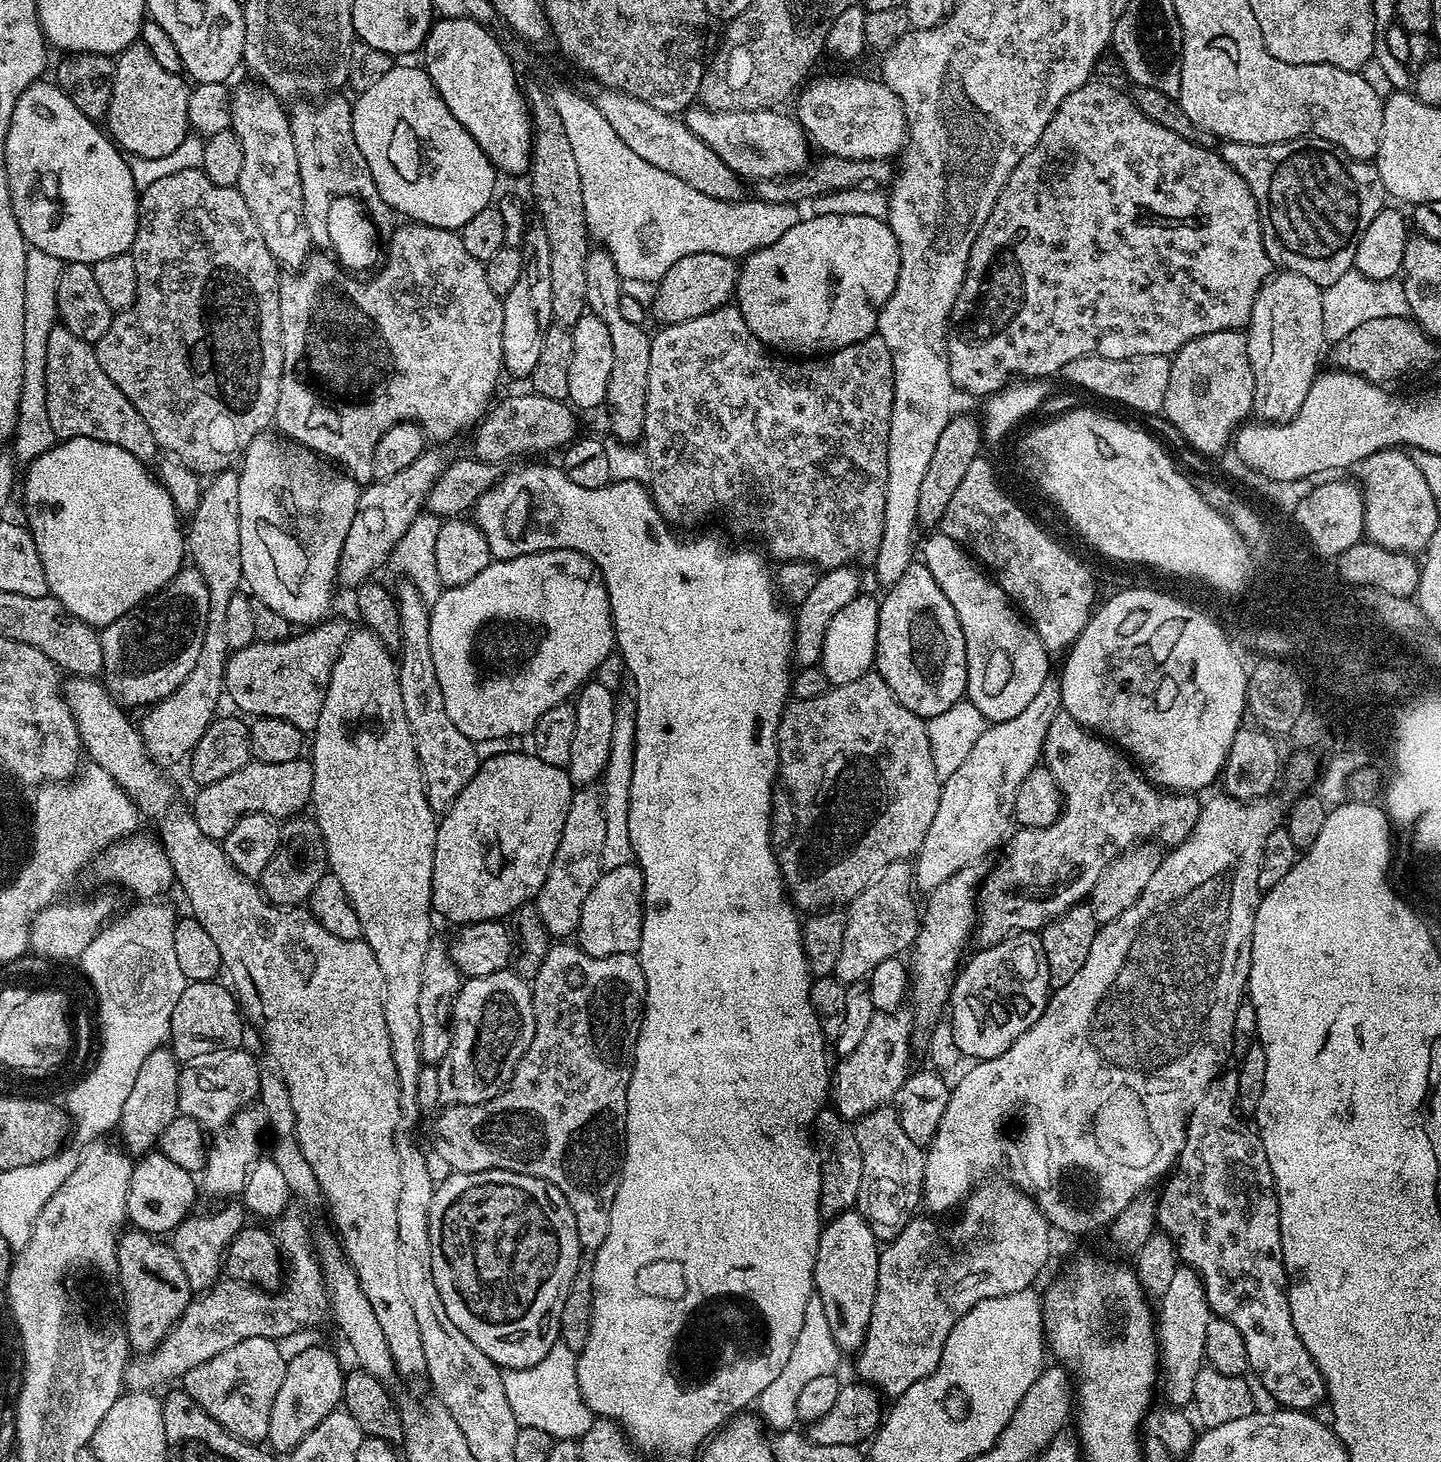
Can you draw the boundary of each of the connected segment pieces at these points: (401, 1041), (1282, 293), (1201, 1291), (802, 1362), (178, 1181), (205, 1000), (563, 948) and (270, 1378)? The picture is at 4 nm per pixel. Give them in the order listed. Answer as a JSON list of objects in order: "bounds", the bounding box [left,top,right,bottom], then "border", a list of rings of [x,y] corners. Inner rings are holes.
[{"bounds":[310,626,438,1121],"border":[[[360,626],[358,630],[349,631],[348,640],[344,644],[344,651],[340,653],[338,662],[332,671],[328,689],[322,702],[322,714],[318,714],[316,731],[310,736],[310,761],[313,768],[312,795],[310,808],[316,811],[314,819],[320,828],[324,839],[324,848],[328,851],[328,866],[331,875],[342,882],[342,890],[346,890],[346,898],[350,906],[354,906],[354,914],[358,914],[358,922],[362,926],[362,938],[374,950],[374,958],[378,958],[378,970],[382,970],[384,979],[384,997],[382,998],[382,1014],[386,1018],[386,1030],[390,1034],[390,1054],[394,1058],[394,1066],[398,1070],[398,1086],[400,1087],[400,1110],[405,1121],[417,1119],[418,1102],[415,1101],[418,1091],[418,1074],[422,1061],[418,1046],[418,993],[422,991],[422,962],[426,962],[426,950],[434,939],[432,920],[432,871],[434,870],[434,842],[438,827],[437,813],[432,811],[430,802],[426,798],[422,770],[418,762],[418,754],[414,746],[412,731],[402,706],[402,690],[398,675],[398,664],[393,653],[384,647],[384,643],[376,637],[376,633]]]},{"bounds":[1245,271,1326,423],"border":[[[1281,271],[1265,281],[1255,296],[1250,322],[1245,331],[1247,358],[1254,375],[1253,417],[1263,423],[1284,423],[1293,420],[1310,392],[1310,386],[1319,373],[1322,350],[1326,348],[1325,331],[1322,330],[1323,289],[1302,274]]]},{"bounds":[1158,1266,1213,1406],"border":[[[1178,1266],[1174,1278],[1159,1297],[1158,1304],[1158,1343],[1160,1345],[1159,1375],[1162,1377],[1162,1392],[1169,1405],[1188,1406],[1192,1404],[1194,1378],[1198,1378],[1201,1368],[1205,1367],[1206,1326],[1213,1318],[1208,1307],[1206,1290],[1196,1269]]]},{"bounds":[756,1292,842,1432],"border":[[[814,1292],[806,1302],[805,1317],[802,1320],[801,1333],[798,1334],[794,1347],[790,1350],[789,1361],[778,1377],[762,1390],[756,1408],[767,1427],[774,1432],[791,1431],[797,1423],[797,1400],[802,1394],[802,1387],[811,1379],[833,1375],[842,1359],[842,1353],[833,1342],[830,1326],[827,1325],[826,1312],[822,1300]]]},{"bounds":[126,1150,198,1234],"border":[[[153,1150],[139,1157],[132,1165],[130,1190],[126,1198],[131,1227],[153,1234],[172,1233],[193,1211],[196,1192],[198,1196],[197,1177],[170,1162],[166,1154]]]},{"bounds":[168,980,246,1062],"border":[[[216,980],[185,983],[182,998],[178,998],[178,1006],[174,1006],[168,1031],[170,1047],[177,1060],[200,1062],[243,1045],[240,1043],[244,1040],[246,1024],[242,1019],[242,1009],[237,997],[225,985],[224,988]]]},{"bounds":[432,942,646,1254],"border":[[[556,942],[549,947],[546,958],[542,962],[542,970],[538,970],[538,974],[530,981],[530,987],[534,1002],[534,1038],[526,1054],[518,1062],[511,1082],[493,1100],[487,1100],[481,1104],[454,1104],[445,1107],[434,1120],[436,1125],[432,1128],[432,1148],[440,1155],[442,1163],[449,1164],[452,1172],[514,1170],[518,1174],[530,1174],[534,1178],[542,1178],[548,1184],[558,1186],[566,1202],[570,1202],[570,1210],[574,1210],[581,1249],[585,1253],[595,1254],[602,1246],[602,1242],[606,1242],[606,1233],[610,1230],[610,1206],[614,1206],[614,1194],[620,1185],[620,1170],[624,1166],[624,1135],[628,1109],[626,1094],[632,1077],[632,1064],[636,1061],[636,1039],[640,1033],[640,1017],[644,1014],[646,978],[642,974],[639,955],[627,952],[594,958],[583,952],[575,943]]]},{"bounds":[182,1338,288,1445],"border":[[[246,1338],[246,1342],[238,1342],[238,1346],[230,1346],[230,1350],[222,1350],[222,1354],[214,1354],[214,1358],[194,1366],[182,1377],[182,1391],[190,1394],[218,1426],[247,1444],[259,1445],[267,1441],[270,1410],[287,1369],[288,1361],[278,1354],[275,1340]]]}]

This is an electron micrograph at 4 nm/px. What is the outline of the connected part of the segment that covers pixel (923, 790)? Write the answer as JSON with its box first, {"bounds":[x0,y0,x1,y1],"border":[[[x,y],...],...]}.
{"bounds":[776,670,941,914],"border":[[[870,670],[862,674],[862,678],[854,678],[854,682],[846,682],[829,687],[822,694],[805,700],[793,699],[787,705],[776,728],[776,745],[780,755],[778,769],[779,779],[784,780],[783,787],[792,798],[796,809],[796,831],[791,840],[779,849],[780,874],[784,877],[784,887],[797,909],[804,914],[816,914],[821,910],[831,909],[833,906],[844,906],[851,902],[866,886],[870,886],[890,866],[890,862],[908,860],[919,852],[922,842],[926,838],[926,830],[930,830],[930,822],[934,822],[934,813],[938,810],[941,781],[934,770],[934,758],[930,754],[930,738],[928,725],[921,717],[914,715],[886,686],[879,672]]]}

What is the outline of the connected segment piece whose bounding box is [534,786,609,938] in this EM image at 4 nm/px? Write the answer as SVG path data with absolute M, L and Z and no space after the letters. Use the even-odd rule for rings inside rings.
M584 786L573 791L566 826L562 826L558 850L552 859L546 882L542 882L542 890L534 901L549 937L568 938L575 933L582 914L582 902L586 902L586 894L594 890L602 871L600 851L603 850L604 844L608 843L601 793L592 786Z

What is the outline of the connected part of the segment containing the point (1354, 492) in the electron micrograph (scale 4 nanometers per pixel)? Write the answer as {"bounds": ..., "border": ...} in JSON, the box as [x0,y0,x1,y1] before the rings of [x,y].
{"bounds":[1294,478,1364,558],"border":[[[1336,478],[1325,479],[1328,480],[1325,484],[1312,484],[1305,496],[1300,499],[1296,505],[1294,505],[1294,516],[1301,520],[1301,524],[1303,524],[1303,529],[1305,531],[1305,538],[1308,539],[1312,551],[1315,552],[1315,554],[1320,558],[1329,558],[1340,555],[1344,550],[1350,550],[1350,546],[1361,543],[1362,537],[1364,536],[1364,494],[1359,483],[1353,482],[1351,479],[1349,479],[1350,481],[1332,479]]]}

